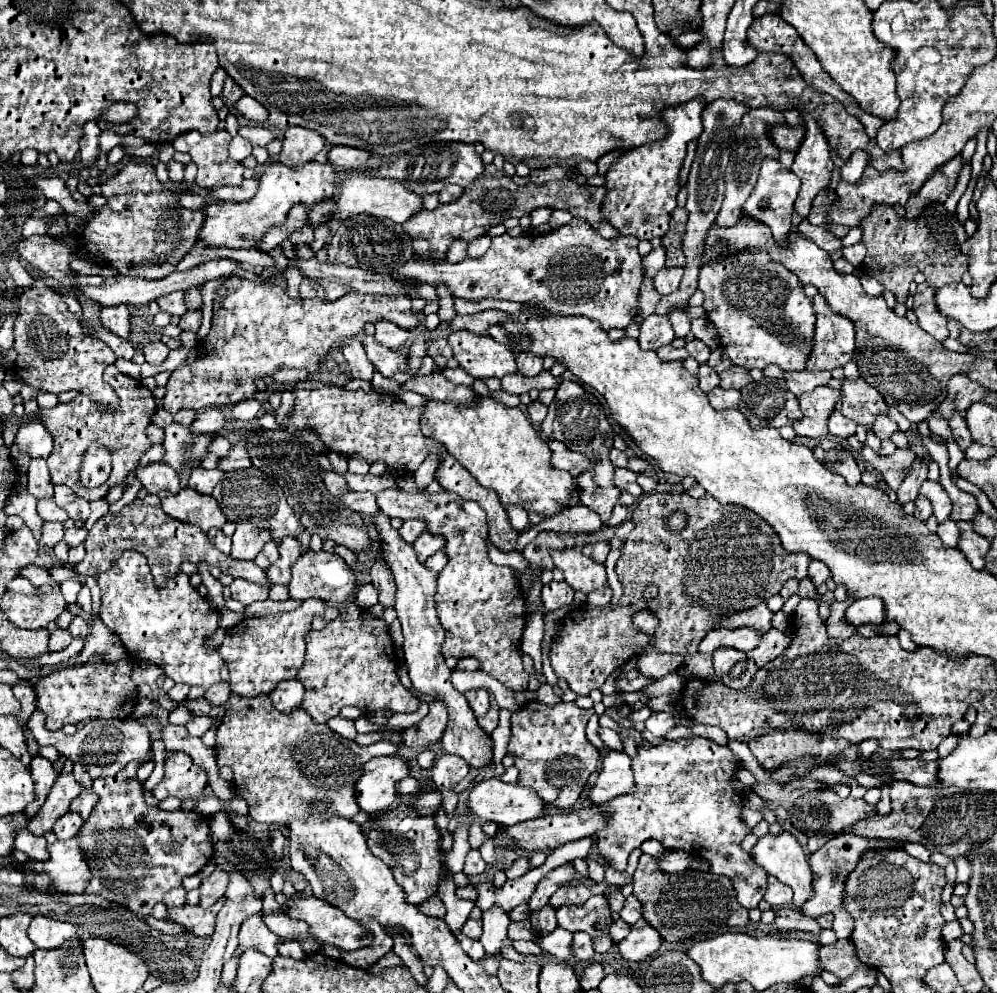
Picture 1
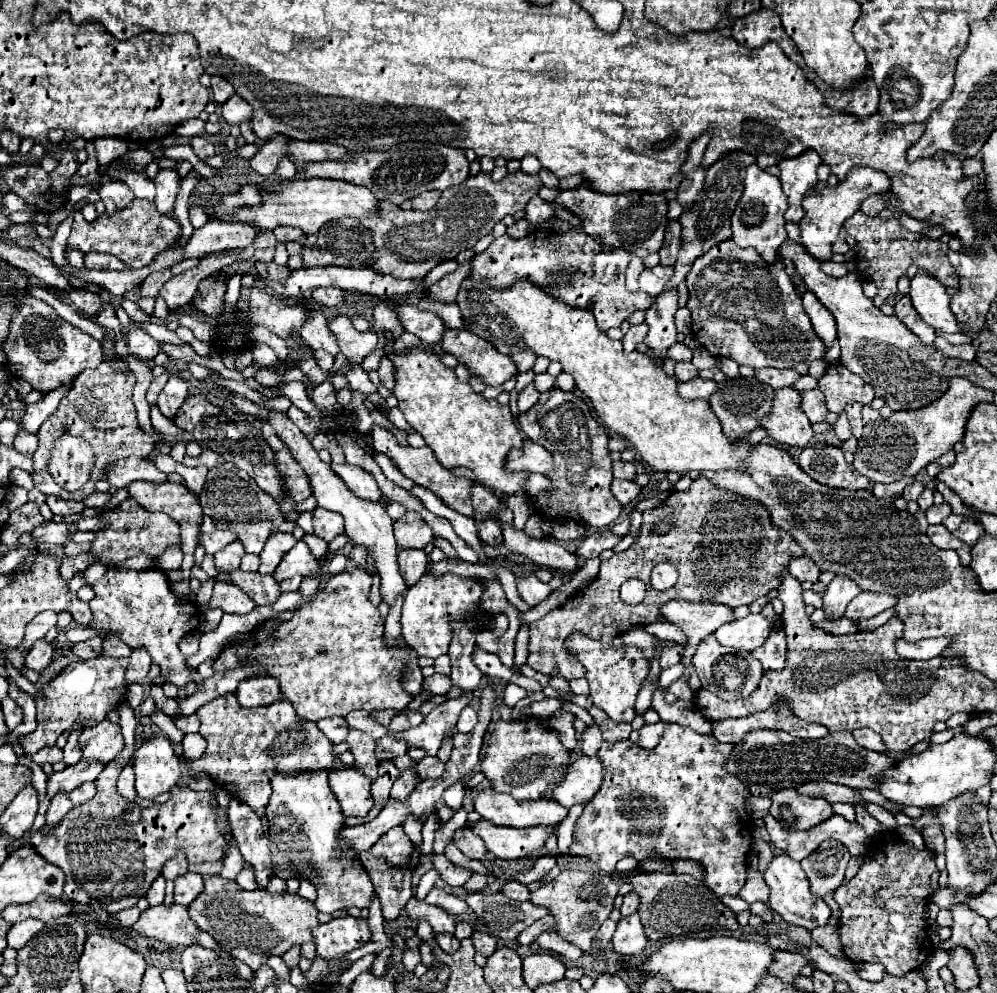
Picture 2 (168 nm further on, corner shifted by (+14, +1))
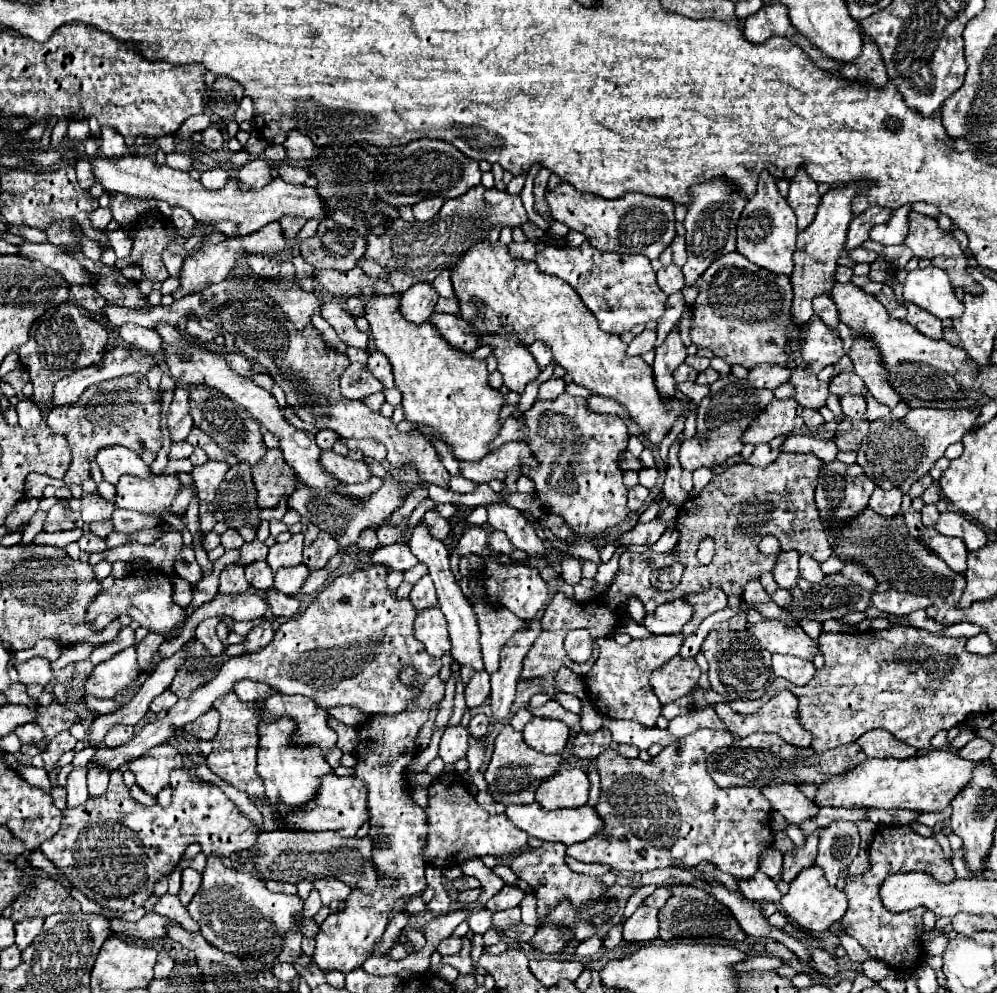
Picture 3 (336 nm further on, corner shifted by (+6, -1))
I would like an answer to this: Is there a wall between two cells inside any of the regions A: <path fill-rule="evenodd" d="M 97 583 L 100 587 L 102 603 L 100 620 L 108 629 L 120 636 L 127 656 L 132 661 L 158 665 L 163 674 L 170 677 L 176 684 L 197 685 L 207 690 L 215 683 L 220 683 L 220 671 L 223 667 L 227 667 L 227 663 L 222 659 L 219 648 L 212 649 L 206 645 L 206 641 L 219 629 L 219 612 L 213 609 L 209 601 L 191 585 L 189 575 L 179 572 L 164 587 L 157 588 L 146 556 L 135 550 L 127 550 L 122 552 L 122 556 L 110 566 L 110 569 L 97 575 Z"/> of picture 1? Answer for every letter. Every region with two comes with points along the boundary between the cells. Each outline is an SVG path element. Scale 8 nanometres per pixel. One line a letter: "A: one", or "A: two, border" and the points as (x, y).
A: one

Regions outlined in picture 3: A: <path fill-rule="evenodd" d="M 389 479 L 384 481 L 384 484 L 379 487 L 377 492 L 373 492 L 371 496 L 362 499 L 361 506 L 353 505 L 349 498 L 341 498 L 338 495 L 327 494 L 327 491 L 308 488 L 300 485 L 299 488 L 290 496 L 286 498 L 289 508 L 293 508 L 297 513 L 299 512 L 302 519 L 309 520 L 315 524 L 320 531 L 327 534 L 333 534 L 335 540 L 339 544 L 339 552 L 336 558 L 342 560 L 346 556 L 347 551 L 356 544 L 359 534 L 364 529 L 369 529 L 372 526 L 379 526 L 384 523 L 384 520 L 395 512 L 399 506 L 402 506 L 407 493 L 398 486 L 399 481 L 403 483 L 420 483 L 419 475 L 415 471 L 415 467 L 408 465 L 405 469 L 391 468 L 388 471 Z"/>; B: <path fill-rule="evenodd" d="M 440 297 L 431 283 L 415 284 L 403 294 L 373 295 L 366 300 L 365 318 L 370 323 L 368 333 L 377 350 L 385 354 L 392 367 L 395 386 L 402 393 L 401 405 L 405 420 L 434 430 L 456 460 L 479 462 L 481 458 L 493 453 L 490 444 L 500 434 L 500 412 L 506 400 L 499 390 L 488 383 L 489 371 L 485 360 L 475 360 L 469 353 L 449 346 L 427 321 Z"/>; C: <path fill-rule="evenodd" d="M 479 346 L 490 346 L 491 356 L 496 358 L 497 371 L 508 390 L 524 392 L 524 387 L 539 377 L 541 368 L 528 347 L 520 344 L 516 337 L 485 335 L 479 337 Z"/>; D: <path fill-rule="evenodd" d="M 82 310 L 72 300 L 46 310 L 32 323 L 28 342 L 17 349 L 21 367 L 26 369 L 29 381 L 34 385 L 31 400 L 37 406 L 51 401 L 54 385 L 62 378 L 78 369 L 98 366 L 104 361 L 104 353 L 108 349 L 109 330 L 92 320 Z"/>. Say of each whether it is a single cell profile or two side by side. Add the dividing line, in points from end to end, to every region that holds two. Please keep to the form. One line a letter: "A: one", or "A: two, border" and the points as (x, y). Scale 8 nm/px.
A: one
B: two, border (400, 294), (397, 305), (399, 313), (405, 319), (415, 324), (427, 321)
C: one
D: one

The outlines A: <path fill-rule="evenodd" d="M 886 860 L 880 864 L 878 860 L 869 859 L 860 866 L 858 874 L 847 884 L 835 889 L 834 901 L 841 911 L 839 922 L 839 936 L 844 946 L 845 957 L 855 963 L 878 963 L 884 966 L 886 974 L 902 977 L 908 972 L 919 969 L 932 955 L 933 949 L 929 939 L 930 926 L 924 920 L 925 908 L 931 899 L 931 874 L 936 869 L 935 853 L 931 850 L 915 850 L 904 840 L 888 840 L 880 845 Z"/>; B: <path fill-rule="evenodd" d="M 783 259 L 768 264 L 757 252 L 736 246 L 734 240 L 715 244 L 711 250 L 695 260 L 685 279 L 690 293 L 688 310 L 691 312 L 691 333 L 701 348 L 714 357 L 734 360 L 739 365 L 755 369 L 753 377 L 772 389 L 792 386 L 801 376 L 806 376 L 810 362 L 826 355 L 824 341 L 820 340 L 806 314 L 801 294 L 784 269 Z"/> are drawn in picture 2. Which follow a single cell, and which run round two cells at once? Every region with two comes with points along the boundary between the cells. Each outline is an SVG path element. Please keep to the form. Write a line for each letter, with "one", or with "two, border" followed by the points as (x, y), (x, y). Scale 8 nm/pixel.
A: one
B: two, border (755, 369), (767, 366), (793, 368), (801, 375)

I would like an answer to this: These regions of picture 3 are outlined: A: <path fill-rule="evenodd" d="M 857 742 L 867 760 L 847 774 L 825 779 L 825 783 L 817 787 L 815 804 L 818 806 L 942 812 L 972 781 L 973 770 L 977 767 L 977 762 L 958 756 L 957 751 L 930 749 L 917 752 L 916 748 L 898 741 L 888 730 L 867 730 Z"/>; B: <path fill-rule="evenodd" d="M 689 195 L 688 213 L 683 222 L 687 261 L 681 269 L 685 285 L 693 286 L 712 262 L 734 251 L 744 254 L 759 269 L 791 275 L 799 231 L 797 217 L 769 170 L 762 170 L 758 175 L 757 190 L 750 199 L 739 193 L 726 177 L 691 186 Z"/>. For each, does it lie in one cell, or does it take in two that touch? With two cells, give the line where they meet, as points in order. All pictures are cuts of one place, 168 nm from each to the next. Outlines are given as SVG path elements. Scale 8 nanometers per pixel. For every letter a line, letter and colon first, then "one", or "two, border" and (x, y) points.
A: two, border (918, 752), (902, 759), (895, 757), (867, 758)
B: two, border (749, 199), (745, 203), (736, 223), (736, 250)

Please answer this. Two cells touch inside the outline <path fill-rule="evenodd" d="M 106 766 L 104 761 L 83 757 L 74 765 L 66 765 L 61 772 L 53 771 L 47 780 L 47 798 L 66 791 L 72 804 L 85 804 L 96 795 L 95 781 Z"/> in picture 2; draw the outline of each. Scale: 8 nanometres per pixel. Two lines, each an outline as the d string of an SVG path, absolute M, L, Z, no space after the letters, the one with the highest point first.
M83 757L74 765L66 765L61 772L53 771L47 780L47 798L51 799L61 791L70 793L85 782L96 781L106 766L104 761Z
M95 781L85 782L78 788L72 789L72 792L68 793L68 798L72 801L72 804L85 804L85 802L88 802L94 798L96 792L97 787Z

